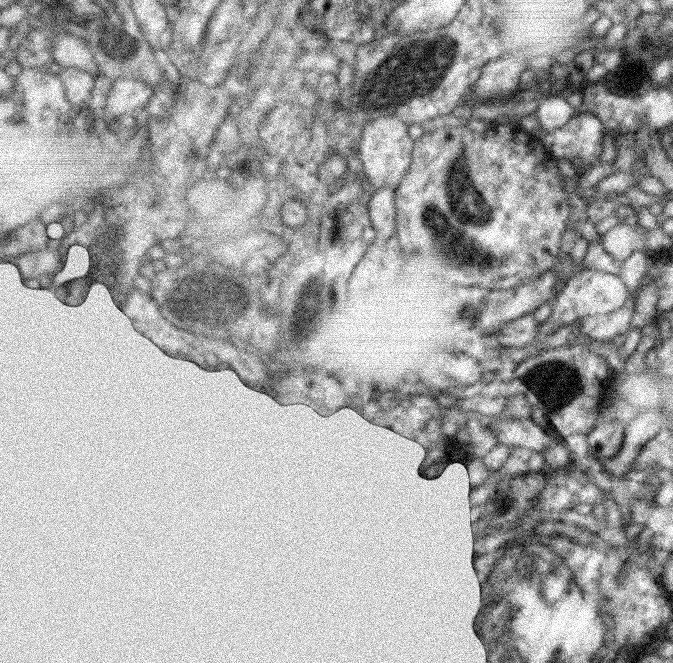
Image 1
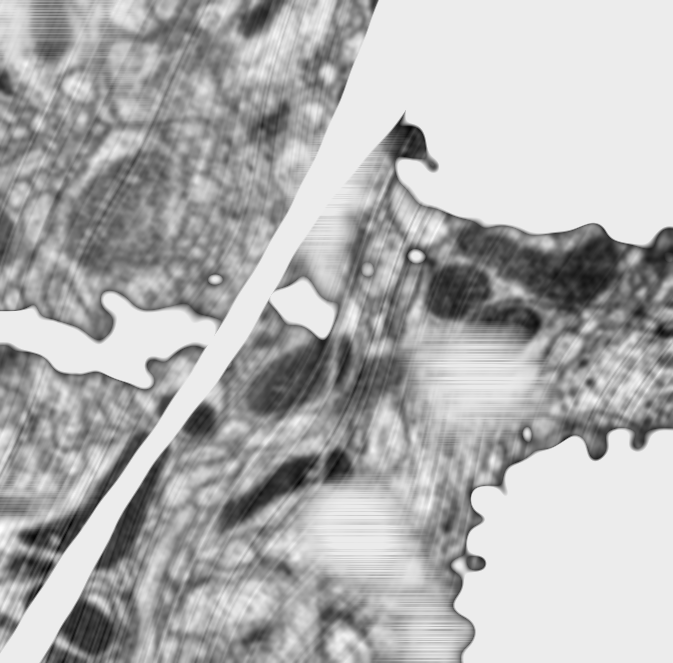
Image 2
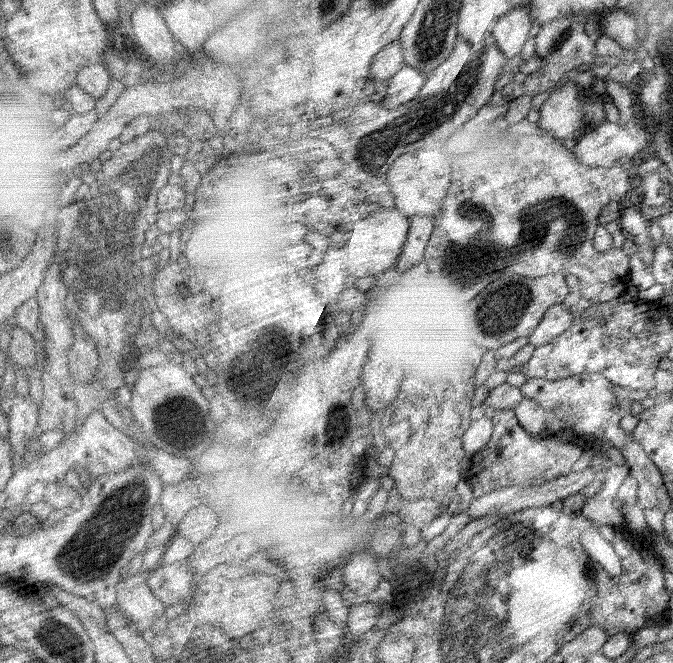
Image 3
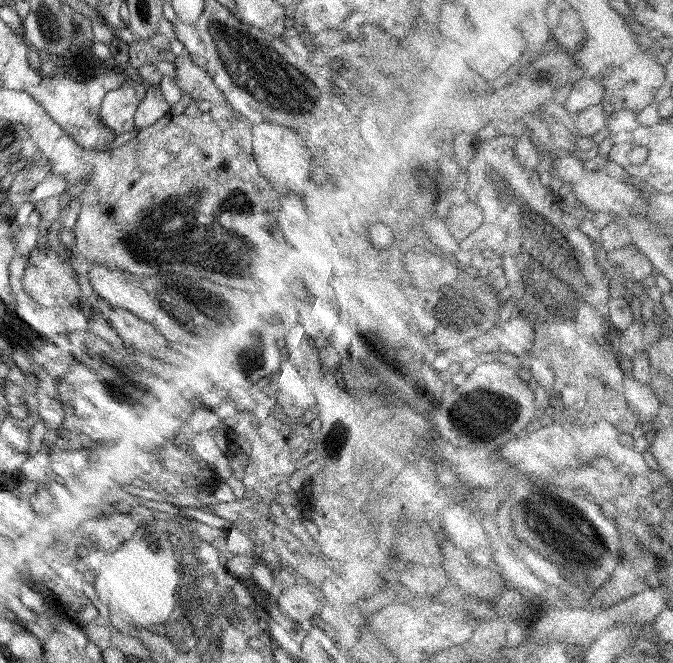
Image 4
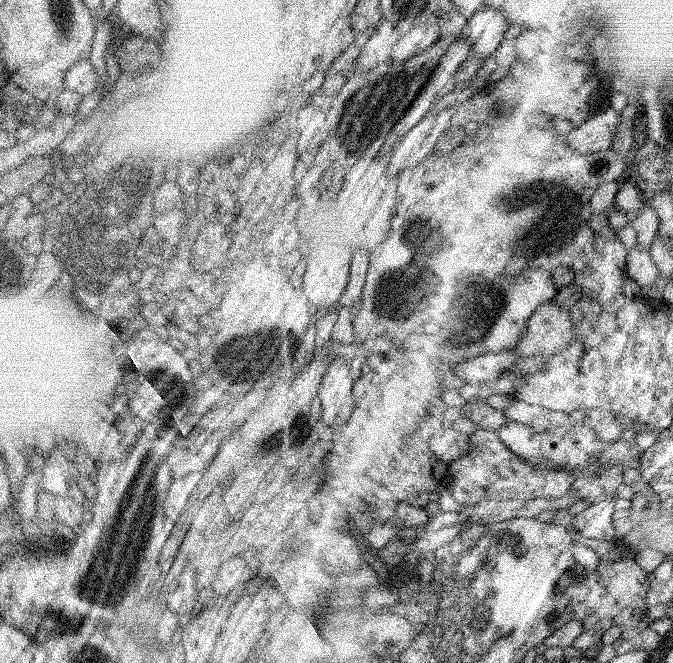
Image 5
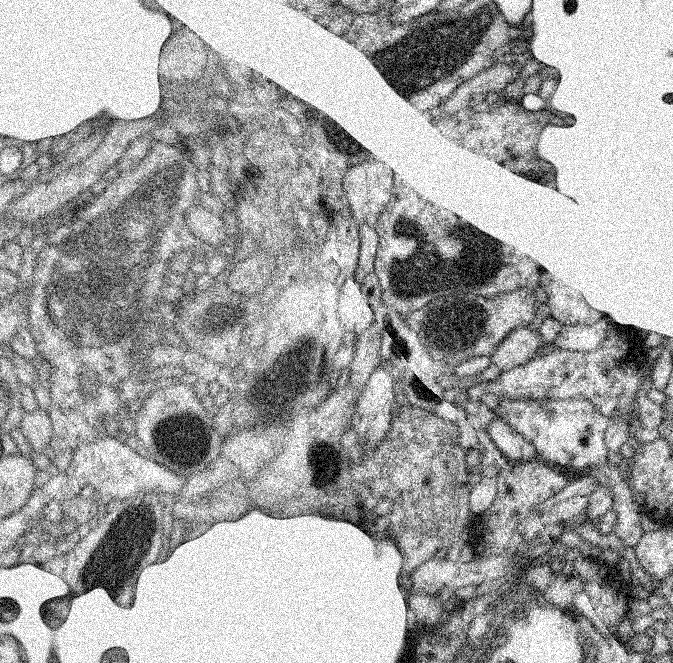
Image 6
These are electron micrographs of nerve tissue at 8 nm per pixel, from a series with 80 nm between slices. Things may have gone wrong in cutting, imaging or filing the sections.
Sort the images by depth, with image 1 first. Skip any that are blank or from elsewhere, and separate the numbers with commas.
1, 4, 6, 3, 5, 2

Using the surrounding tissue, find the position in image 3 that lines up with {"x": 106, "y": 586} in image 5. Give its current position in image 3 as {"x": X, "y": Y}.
{"x": 81, "y": 565}

